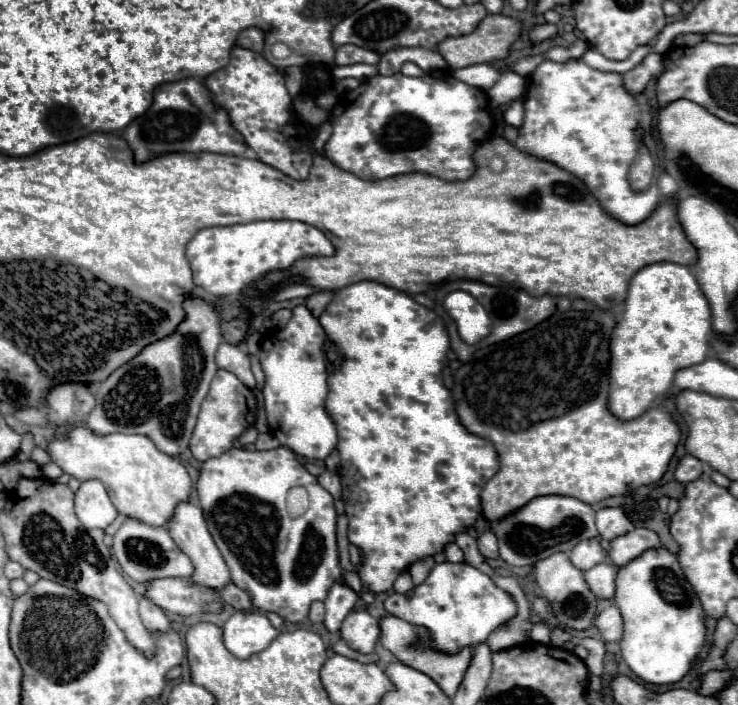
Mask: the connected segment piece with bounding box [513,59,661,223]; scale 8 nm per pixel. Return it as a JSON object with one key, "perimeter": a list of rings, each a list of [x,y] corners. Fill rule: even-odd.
{"perimeter":[[[573,59],[567,63],[553,63],[543,61],[529,79],[527,89],[527,107],[525,107],[525,119],[519,129],[517,139],[513,145],[529,155],[535,155],[539,159],[545,159],[549,163],[555,163],[557,167],[577,175],[593,195],[597,195],[597,201],[609,215],[615,219],[621,219],[621,223],[641,223],[645,221],[653,209],[661,201],[661,193],[657,185],[651,185],[643,193],[633,193],[627,183],[629,167],[639,153],[641,145],[651,145],[649,137],[649,105],[645,95],[633,97],[623,89],[623,75],[619,73],[603,73],[589,65],[585,65],[581,59]],[[637,129],[643,129],[643,137],[637,137]]]}

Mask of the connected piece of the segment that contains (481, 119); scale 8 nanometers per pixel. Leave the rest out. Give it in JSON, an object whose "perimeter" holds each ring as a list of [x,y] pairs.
{"perimeter":[[[435,71],[435,75],[425,77],[407,77],[403,73],[391,77],[375,75],[347,93],[339,107],[341,113],[331,113],[333,135],[325,143],[325,155],[359,179],[387,179],[403,173],[429,173],[445,181],[469,179],[475,171],[471,161],[473,151],[483,137],[489,139],[493,129],[485,91],[457,81],[449,71]]]}

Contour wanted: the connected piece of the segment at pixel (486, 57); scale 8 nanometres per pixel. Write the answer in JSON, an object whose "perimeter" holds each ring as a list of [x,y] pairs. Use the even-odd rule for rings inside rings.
{"perimeter":[[[487,15],[473,33],[469,35],[459,35],[459,37],[447,37],[437,45],[437,51],[441,57],[447,61],[449,69],[459,69],[467,67],[473,63],[489,63],[493,59],[503,59],[509,53],[511,43],[517,39],[517,21],[505,15]]]}

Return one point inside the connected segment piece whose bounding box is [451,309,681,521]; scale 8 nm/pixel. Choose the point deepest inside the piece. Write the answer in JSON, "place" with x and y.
{"place":[541,398]}

